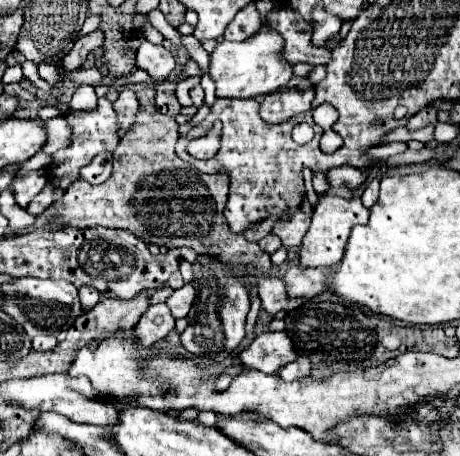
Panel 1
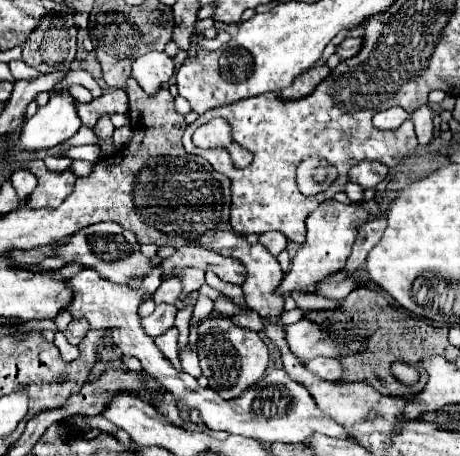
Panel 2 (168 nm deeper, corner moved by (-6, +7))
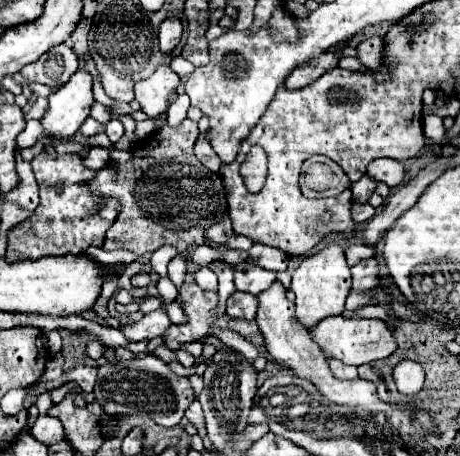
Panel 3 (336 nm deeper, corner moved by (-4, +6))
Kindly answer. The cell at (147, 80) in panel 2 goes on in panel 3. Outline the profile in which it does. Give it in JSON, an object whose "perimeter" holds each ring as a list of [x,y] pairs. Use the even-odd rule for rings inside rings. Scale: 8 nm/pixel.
{"perimeter":[[[159,66],[149,78],[137,82],[135,100],[147,116],[157,116],[167,110],[169,92],[179,84],[179,76],[169,66]]]}

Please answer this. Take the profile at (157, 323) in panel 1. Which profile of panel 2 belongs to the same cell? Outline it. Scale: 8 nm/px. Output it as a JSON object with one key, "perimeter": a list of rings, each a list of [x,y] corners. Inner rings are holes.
{"perimeter":[[[161,303],[159,307],[155,307],[155,311],[149,317],[143,319],[145,333],[149,337],[157,337],[157,335],[165,333],[167,329],[175,327],[175,313],[177,313],[177,307],[175,305]]]}

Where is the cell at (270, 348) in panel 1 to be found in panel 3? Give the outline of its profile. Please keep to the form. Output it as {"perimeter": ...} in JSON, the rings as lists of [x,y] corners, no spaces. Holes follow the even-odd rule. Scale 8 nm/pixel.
{"perimeter":[[[329,316],[329,318],[323,318],[321,322],[317,322],[309,330],[309,334],[311,334],[311,340],[321,348],[321,352],[327,358],[335,358],[335,360],[341,360],[343,364],[353,364],[353,366],[361,366],[361,364],[367,364],[373,360],[387,358],[397,348],[395,340],[383,320],[369,320],[369,318],[345,320],[341,316]]]}

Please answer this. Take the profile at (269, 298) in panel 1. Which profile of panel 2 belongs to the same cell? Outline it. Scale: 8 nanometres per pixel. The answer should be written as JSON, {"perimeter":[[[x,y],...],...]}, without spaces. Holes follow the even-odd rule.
{"perimeter":[[[335,273],[331,277],[327,277],[321,285],[319,285],[319,295],[323,297],[331,297],[331,299],[345,299],[355,287],[359,287],[357,279],[349,273]]]}

